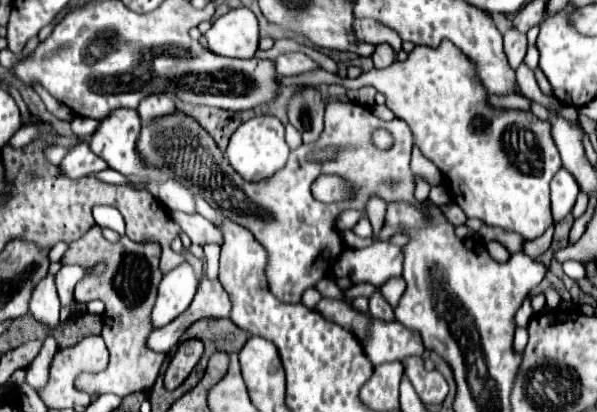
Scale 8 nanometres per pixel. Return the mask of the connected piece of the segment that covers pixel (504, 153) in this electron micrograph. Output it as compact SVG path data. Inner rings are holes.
M442 40L442 42L440 42L440 48L414 46L414 50L408 54L406 62L394 62L394 64L390 64L388 68L382 68L382 70L372 68L372 70L364 72L360 78L356 78L356 80L340 78L336 74L327 72L321 68L298 76L284 78L290 78L290 80L292 80L292 84L288 84L288 86L302 87L319 86L321 84L339 84L346 86L348 90L350 90L350 88L354 88L354 90L356 90L356 88L362 88L364 84L374 86L378 92L382 92L382 94L386 96L386 106L394 112L394 116L396 116L396 118L400 118L400 120L404 120L404 122L410 126L410 130L412 130L412 134L414 134L414 144L422 150L422 154L424 154L428 160L432 160L432 162L438 166L438 170L448 178L450 198L452 198L452 202L456 202L456 204L464 210L464 214L466 214L468 218L480 218L480 220L482 220L484 224L488 224L488 226L500 226L500 228L504 228L504 230L518 232L524 240L538 238L538 236L542 236L542 234L544 234L544 230L546 230L548 226L552 226L552 212L550 212L550 180L552 180L552 178L554 178L554 174L562 168L562 164L560 164L560 154L556 152L556 144L554 144L552 134L550 134L550 124L548 124L548 122L538 120L532 112L520 112L520 110L498 110L498 108L492 108L492 106L486 102L488 92L484 90L484 86L482 86L482 84L480 84L480 80L476 78L474 66L472 66L464 56L462 56L462 52L460 52L460 50L458 50L450 40Z

